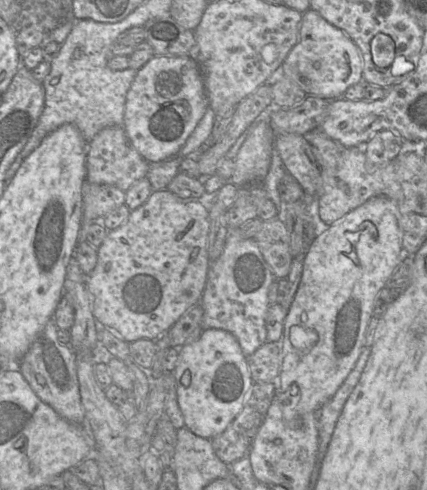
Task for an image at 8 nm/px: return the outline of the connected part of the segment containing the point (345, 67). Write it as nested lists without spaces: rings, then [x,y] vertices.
[[[313,9],[303,13],[299,40],[289,52],[282,68],[284,76],[295,81],[307,95],[328,101],[343,98],[348,87],[363,82],[363,60],[357,45]]]

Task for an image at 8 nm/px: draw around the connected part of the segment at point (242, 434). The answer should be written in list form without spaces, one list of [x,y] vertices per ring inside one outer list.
[[[277,381],[253,384],[242,411],[223,433],[210,440],[222,462],[230,466],[248,455],[276,395]]]

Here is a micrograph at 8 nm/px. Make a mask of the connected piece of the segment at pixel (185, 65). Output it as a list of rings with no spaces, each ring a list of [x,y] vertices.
[[[153,56],[142,68],[137,70],[127,92],[123,127],[139,154],[148,163],[155,164],[178,154],[208,107],[203,76],[194,56]]]

